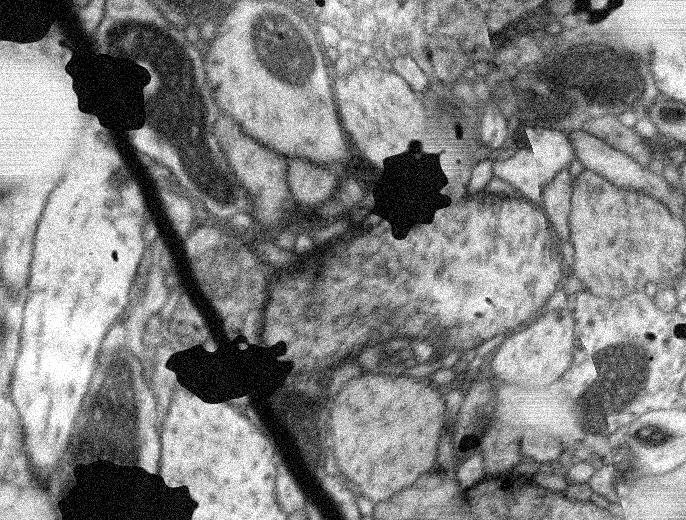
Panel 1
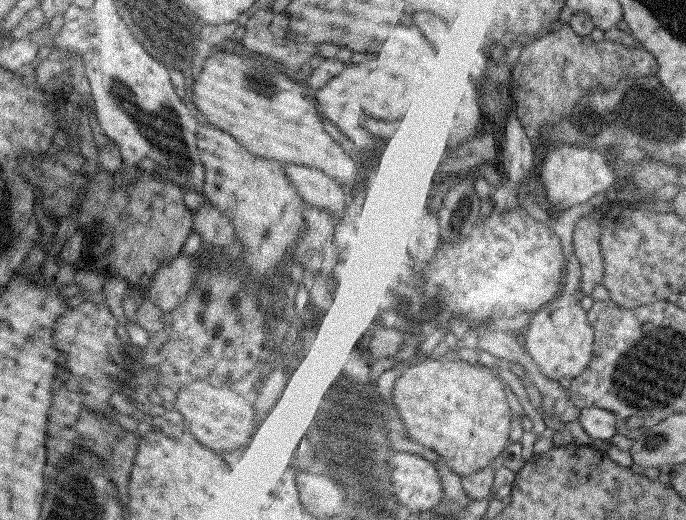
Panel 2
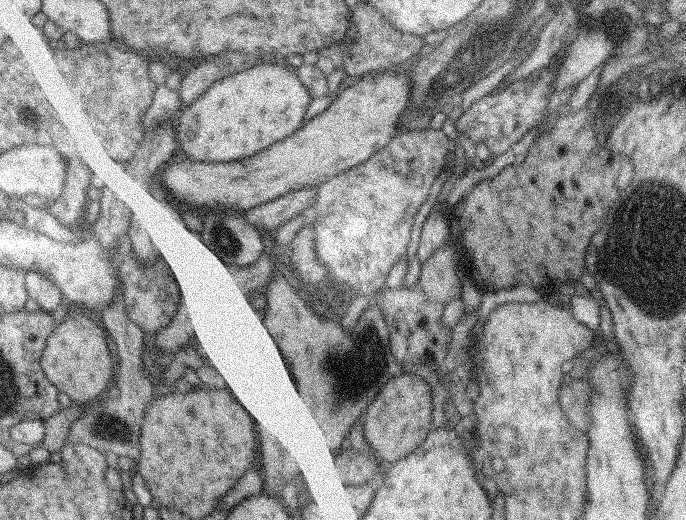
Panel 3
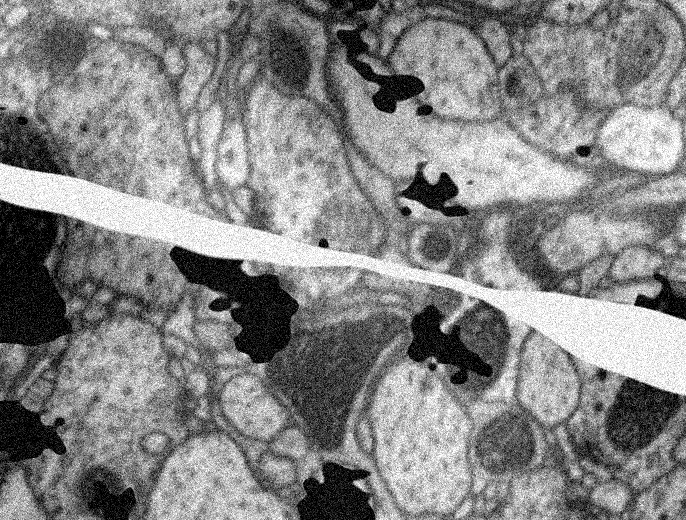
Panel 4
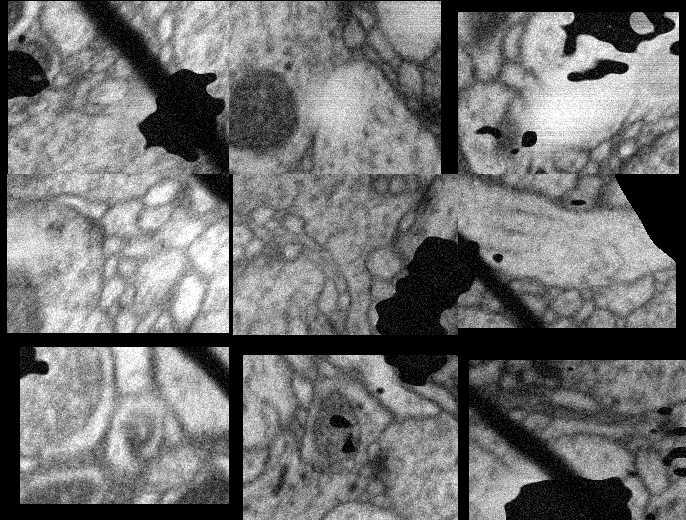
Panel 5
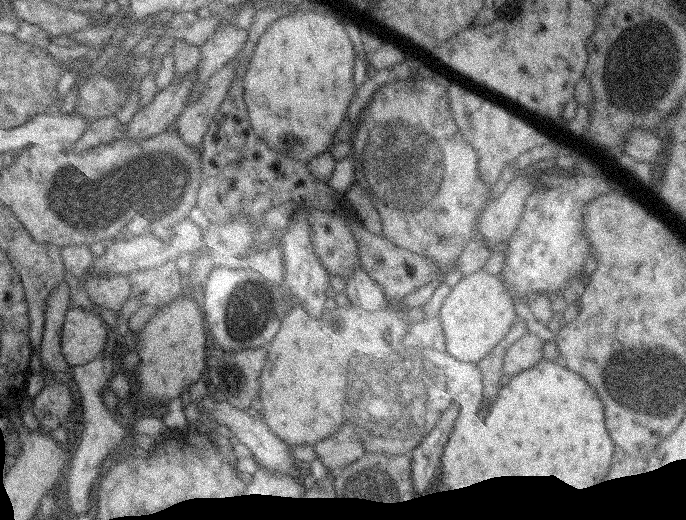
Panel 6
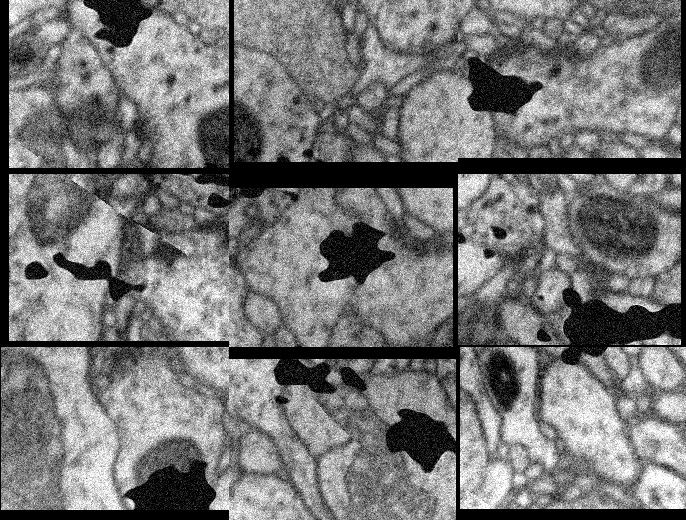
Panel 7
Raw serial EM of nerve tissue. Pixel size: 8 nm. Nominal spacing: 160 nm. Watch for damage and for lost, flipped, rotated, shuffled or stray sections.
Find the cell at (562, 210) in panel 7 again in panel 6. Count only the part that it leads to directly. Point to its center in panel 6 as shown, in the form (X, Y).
(192, 124)

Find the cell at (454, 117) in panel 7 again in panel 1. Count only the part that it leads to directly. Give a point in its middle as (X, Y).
(383, 118)

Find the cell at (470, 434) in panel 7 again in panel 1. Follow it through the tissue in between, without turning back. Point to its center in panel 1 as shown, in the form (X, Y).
(390, 436)

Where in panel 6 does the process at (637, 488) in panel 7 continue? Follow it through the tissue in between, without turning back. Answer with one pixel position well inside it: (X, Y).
(101, 433)

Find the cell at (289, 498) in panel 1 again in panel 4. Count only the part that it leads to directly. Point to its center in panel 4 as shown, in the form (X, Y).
(280, 472)

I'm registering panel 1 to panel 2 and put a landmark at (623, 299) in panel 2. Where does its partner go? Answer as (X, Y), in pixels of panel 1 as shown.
(602, 292)

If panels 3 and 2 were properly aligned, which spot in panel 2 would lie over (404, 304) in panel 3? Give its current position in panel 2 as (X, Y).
(227, 331)

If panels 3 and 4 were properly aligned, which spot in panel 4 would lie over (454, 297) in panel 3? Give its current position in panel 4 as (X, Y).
(190, 303)

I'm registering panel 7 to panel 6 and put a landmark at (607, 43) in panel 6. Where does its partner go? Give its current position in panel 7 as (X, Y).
(111, 95)

